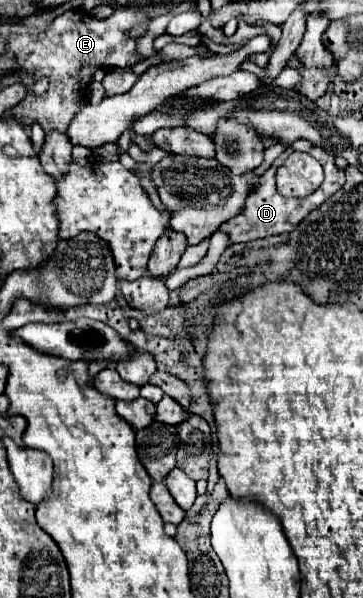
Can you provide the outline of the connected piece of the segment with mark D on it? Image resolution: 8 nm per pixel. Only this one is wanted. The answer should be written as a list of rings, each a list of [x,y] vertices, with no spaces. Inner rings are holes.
[[[293,142],[293,146],[289,148],[289,152],[307,152],[311,154],[313,158],[319,160],[319,164],[325,168],[325,180],[323,184],[309,196],[305,198],[285,198],[285,196],[279,196],[277,188],[275,188],[275,172],[277,168],[271,166],[257,182],[255,190],[249,194],[247,202],[245,202],[245,210],[241,214],[237,214],[235,218],[231,218],[229,222],[221,224],[219,230],[225,232],[229,236],[229,244],[239,244],[239,242],[251,242],[251,240],[259,240],[259,238],[267,238],[267,236],[275,236],[275,234],[283,234],[283,232],[289,232],[293,230],[309,212],[313,212],[317,206],[321,206],[329,196],[333,196],[343,184],[345,184],[345,172],[339,170],[335,166],[335,160],[331,154],[327,154],[325,150],[313,146],[311,142]]]

